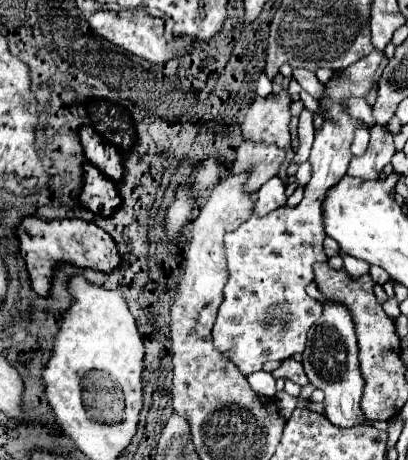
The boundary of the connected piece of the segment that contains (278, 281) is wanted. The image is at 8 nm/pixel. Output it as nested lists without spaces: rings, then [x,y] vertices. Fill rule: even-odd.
[[[373,50],[367,58],[359,60],[357,64],[345,68],[343,72],[339,72],[339,78],[327,82],[325,86],[325,96],[327,100],[321,102],[323,110],[325,110],[325,124],[323,130],[315,132],[315,142],[311,148],[311,156],[309,162],[313,166],[313,176],[305,188],[305,196],[297,206],[281,206],[265,216],[257,216],[255,212],[251,214],[251,218],[247,222],[243,222],[235,232],[225,234],[225,248],[227,248],[227,262],[229,262],[229,282],[225,286],[225,298],[223,304],[219,308],[215,326],[213,326],[213,346],[217,352],[221,354],[229,354],[229,360],[243,372],[243,374],[251,374],[261,370],[261,366],[267,360],[287,360],[297,352],[305,350],[305,342],[307,342],[307,332],[309,328],[317,322],[317,318],[323,312],[323,304],[319,300],[313,300],[311,296],[307,296],[305,286],[315,278],[313,274],[313,264],[315,262],[325,262],[327,254],[323,250],[323,240],[325,240],[325,222],[323,222],[323,214],[321,214],[321,202],[325,200],[325,194],[329,188],[333,188],[345,174],[349,168],[349,162],[353,158],[349,146],[353,140],[353,132],[355,128],[359,128],[363,122],[351,118],[345,110],[343,110],[343,100],[351,98],[351,96],[359,96],[365,98],[373,86],[373,76],[375,70],[379,68],[381,60],[385,58],[383,52]],[[273,306],[279,306],[281,312],[277,314],[277,318],[273,320],[273,324],[269,324],[269,310]]]

